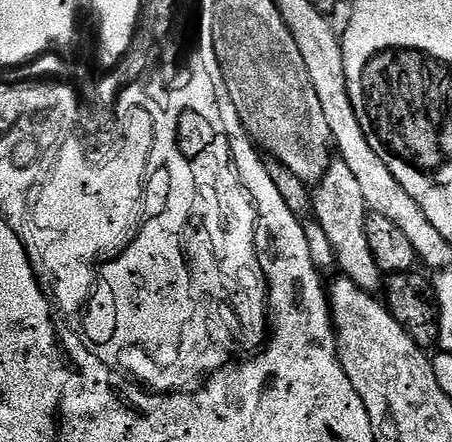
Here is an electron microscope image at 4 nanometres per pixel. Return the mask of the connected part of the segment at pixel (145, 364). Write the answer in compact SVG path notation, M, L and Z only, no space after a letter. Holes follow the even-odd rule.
M210 152L206 154L206 160L204 160L204 158L200 160L200 156L198 156L194 164L192 164L192 162L186 162L186 160L184 160L184 156L180 156L180 160L178 160L178 164L182 162L182 166L184 166L184 168L182 168L182 174L186 174L186 176L184 176L184 178L186 178L186 182L182 182L182 186L180 186L180 188L174 188L174 184L172 184L172 240L170 240L170 236L162 236L162 248L164 249L164 258L148 258L147 248L144 246L140 246L141 243L139 241L134 240L130 244L129 251L123 254L123 256L120 257L120 260L117 263L106 264L106 268L103 269L103 276L106 276L106 280L110 282L112 290L116 292L116 296L118 296L118 298L122 298L122 302L120 302L120 304L122 304L122 316L120 316L120 324L122 324L122 326L118 328L118 332L116 332L116 340L114 340L114 350L118 352L118 358L108 358L104 362L107 364L107 366L113 368L119 367L119 369L123 371L125 375L131 376L133 379L135 379L135 381L143 384L145 387L147 387L147 389L153 392L187 391L189 388L195 387L197 383L201 381L201 379L211 374L213 370L218 370L221 366L229 365L229 363L233 361L232 354L240 354L243 352L243 350L248 349L252 349L252 352L259 351L261 347L265 345L266 331L269 329L270 326L270 319L268 316L268 284L264 281L264 273L262 273L262 271L260 270L260 262L258 261L258 259L256 259L256 205L254 204L254 200L250 196L250 192L246 192L246 188L242 184L242 180L240 178L238 180L234 180L234 184L230 184L230 182L228 182L228 184L218 184L218 186L206 184L206 182L204 182L204 178L210 178L210 176L200 176L200 172L212 172L212 166L210 166L210 162L208 162L208 160L212 160ZM194 178L202 180L202 184L206 184L206 186L208 186L208 190L204 188L204 190L202 190L202 194L194 194L194 196L196 196L196 198L194 198L194 206L190 208L190 200L192 200L192 198L190 198L190 194L192 194L192 192L190 192L190 190L182 190L182 188L186 188L186 186L192 186L192 184L196 186L196 180L194 180Z

